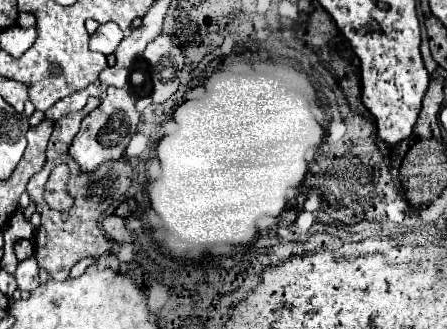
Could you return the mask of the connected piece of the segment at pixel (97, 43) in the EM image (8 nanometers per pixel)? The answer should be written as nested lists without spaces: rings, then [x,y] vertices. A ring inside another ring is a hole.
[[[101,23],[97,27],[97,31],[91,35],[89,47],[103,55],[111,55],[111,53],[115,53],[115,49],[123,37],[125,37],[125,33],[117,27],[117,23]]]

